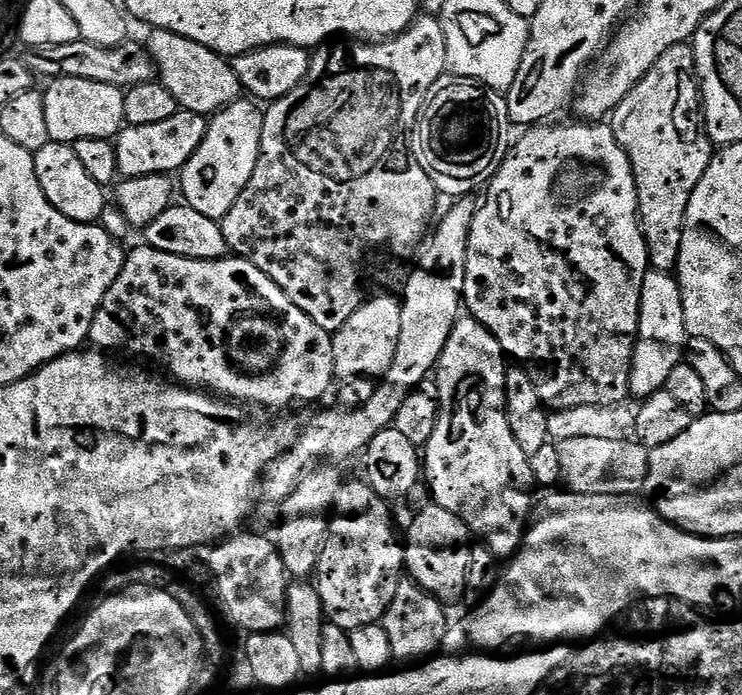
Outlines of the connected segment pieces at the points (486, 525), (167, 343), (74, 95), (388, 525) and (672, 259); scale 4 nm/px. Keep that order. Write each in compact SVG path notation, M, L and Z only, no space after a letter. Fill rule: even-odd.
M457 320L446 342L446 350L442 350L434 369L440 395L440 417L434 426L434 434L430 434L430 442L422 448L422 476L426 484L428 480L428 488L432 491L431 503L442 510L450 510L450 514L457 516L473 537L498 558L511 558L519 552L530 527L528 515L532 512L534 489L531 459L522 454L522 446L518 446L504 412L505 371L506 357L494 334L477 320Z
M139 246L124 257L124 265L106 298L100 304L90 330L88 340L97 349L117 348L132 356L145 356L156 364L161 364L173 381L190 388L211 390L233 401L249 400L264 408L292 408L295 404L312 404L320 400L324 392L333 391L337 379L334 366L333 333L322 330L306 310L298 310L294 302L258 266L248 260L225 258L222 260L195 260L182 258L178 254L166 254L147 246ZM267 310L275 314L284 325L284 353L271 372L263 374L241 374L234 367L227 351L226 341L237 316L256 314Z
M61 76L43 89L46 102L46 123L53 144L75 146L82 138L112 140L124 128L124 92L102 82L86 82L86 78Z
M349 479L337 492L314 583L322 598L327 623L349 633L358 630L358 626L383 621L406 572L402 536L396 533L396 524L388 508L391 508L389 501L383 500L363 479Z
M693 45L670 46L610 113L610 126L634 170L648 263L652 268L672 272L682 250L684 219L690 198L714 155L714 145L702 123L702 97Z

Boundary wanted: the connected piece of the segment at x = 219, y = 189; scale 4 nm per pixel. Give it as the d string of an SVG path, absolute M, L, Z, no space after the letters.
M248 98L238 99L233 104L228 104L215 113L208 120L208 129L206 130L205 138L202 139L202 144L198 146L198 150L194 151L193 156L178 172L178 188L179 191L180 188L184 191L184 196L182 196L183 203L187 204L189 208L198 210L198 214L206 214L206 218L211 220L221 221L226 214L230 214L234 202L238 202L242 190L248 185L254 170L258 166L263 125L264 112L261 105Z

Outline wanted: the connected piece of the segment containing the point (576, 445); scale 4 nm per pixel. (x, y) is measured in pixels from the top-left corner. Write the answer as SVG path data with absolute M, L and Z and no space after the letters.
M566 438L556 444L558 462L562 462L560 475L563 487L569 492L578 494L594 494L595 496L622 496L635 497L639 488L645 487L648 478L649 449L643 444L636 443L635 439L619 440L614 442L607 438Z

